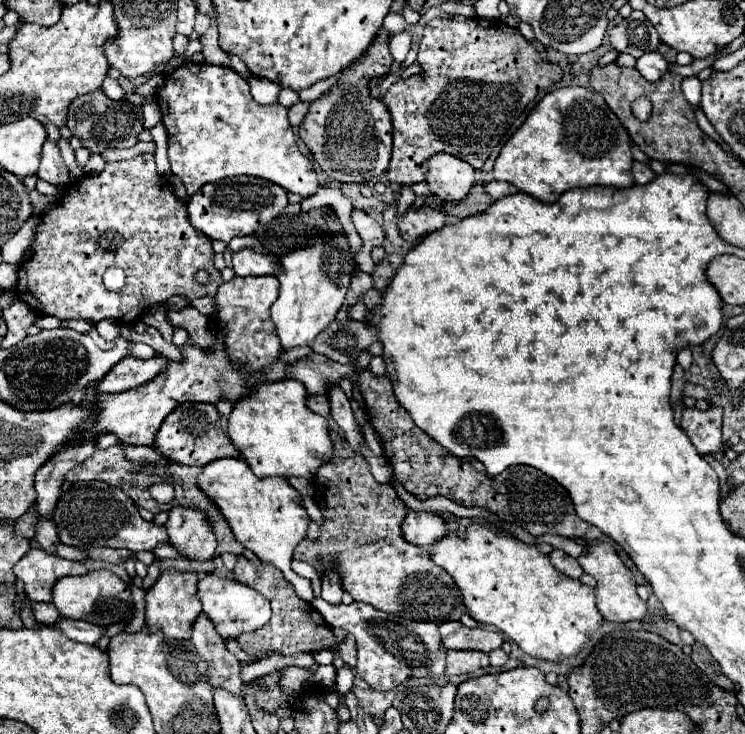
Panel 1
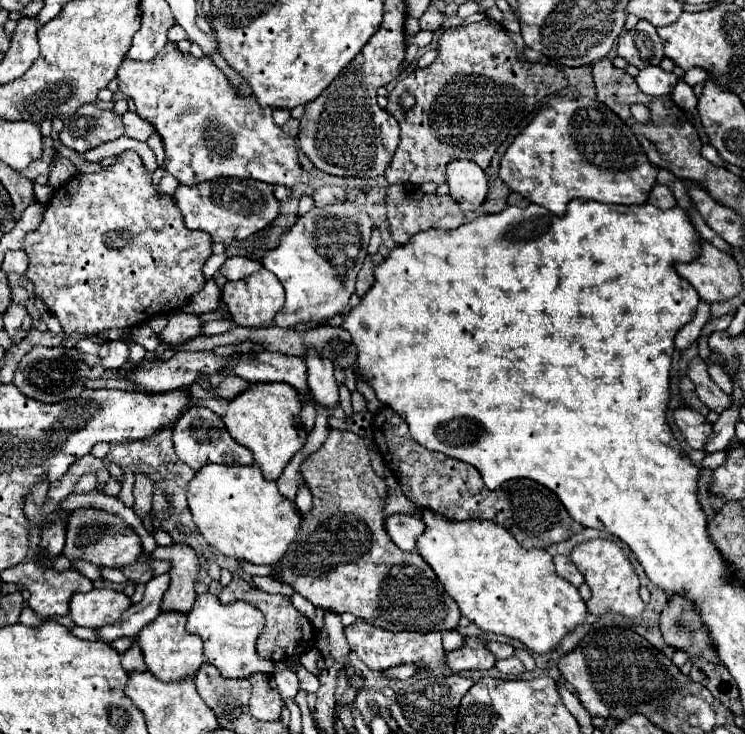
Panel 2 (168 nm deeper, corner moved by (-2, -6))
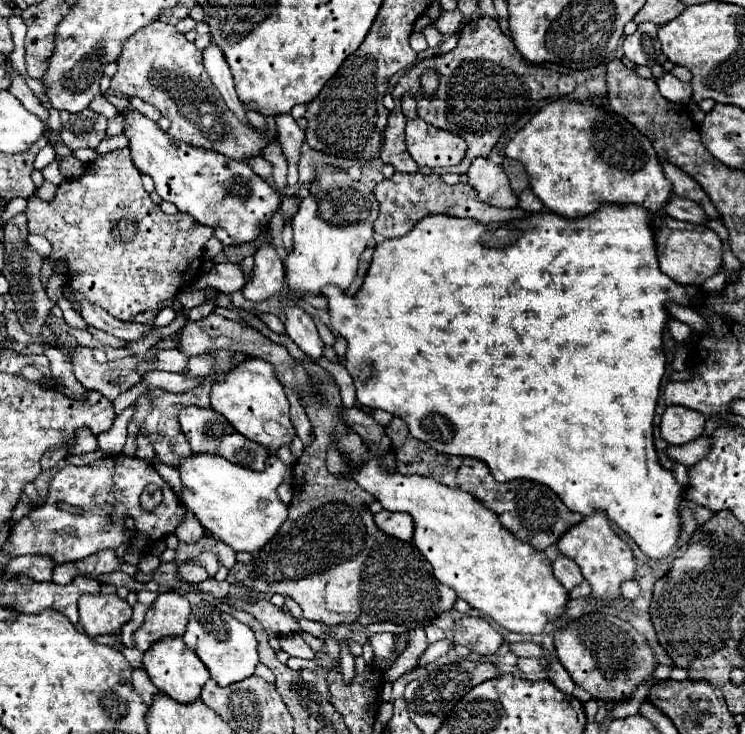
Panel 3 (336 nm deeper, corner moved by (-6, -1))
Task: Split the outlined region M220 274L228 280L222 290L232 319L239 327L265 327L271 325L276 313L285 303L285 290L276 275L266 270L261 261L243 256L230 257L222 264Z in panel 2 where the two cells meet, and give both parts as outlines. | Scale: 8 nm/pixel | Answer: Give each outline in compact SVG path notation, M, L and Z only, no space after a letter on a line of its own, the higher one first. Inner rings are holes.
M233 256L222 264L219 272L226 280L237 282L243 280L243 278L247 278L262 267L261 261L248 259L243 256Z
M264 267L250 274L243 280L227 281L222 290L222 298L225 299L232 319L239 327L265 327L271 325L276 313L285 303L285 290L276 275Z

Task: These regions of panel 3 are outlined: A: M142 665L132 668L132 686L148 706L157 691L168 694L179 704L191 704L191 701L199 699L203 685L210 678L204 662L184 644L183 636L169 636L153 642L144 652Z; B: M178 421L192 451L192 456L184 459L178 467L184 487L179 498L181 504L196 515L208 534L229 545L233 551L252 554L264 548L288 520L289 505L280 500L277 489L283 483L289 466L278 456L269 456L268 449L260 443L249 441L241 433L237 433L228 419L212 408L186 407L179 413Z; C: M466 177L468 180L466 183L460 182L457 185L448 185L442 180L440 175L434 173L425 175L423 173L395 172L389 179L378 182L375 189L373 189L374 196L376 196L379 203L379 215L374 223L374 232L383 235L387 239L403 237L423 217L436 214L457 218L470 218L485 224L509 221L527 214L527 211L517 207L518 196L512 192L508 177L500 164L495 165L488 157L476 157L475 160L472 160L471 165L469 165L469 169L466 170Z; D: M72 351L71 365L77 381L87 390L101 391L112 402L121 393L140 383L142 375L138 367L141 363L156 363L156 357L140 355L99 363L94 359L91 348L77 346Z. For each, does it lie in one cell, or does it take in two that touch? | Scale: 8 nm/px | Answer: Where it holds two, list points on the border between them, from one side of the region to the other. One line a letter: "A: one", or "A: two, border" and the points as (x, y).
A: two, border (142, 667), (146, 670), (147, 676), (158, 690)
B: two, border (192, 454), (219, 454), (225, 459), (254, 470), (261, 470), (269, 456)
C: two, border (467, 183), (477, 196), (487, 204), (499, 207), (516, 207)
D: one

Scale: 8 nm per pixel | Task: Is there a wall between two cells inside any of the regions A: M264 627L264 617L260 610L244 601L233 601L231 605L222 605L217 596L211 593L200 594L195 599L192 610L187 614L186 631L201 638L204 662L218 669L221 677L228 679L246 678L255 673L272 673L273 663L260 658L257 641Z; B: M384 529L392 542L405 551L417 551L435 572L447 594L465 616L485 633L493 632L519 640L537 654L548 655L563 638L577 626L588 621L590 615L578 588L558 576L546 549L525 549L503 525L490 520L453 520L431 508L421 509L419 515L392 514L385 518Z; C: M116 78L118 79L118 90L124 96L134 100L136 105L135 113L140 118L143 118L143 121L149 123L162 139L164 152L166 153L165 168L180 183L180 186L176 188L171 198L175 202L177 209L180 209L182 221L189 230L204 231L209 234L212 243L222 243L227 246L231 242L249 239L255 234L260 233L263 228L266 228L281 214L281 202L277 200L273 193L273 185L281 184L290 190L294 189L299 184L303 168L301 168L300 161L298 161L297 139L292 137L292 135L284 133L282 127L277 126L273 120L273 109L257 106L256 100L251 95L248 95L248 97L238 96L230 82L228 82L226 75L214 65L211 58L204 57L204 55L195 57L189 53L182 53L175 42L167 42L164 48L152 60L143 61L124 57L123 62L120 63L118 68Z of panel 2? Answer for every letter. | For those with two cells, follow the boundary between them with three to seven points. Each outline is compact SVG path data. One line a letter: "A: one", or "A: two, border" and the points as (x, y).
A: one
B: two, border (419, 515), (418, 517), (423, 523), (424, 528), (417, 535), (415, 549)
C: two, border (180, 183), (193, 185), (208, 178), (234, 176), (253, 178), (272, 185)

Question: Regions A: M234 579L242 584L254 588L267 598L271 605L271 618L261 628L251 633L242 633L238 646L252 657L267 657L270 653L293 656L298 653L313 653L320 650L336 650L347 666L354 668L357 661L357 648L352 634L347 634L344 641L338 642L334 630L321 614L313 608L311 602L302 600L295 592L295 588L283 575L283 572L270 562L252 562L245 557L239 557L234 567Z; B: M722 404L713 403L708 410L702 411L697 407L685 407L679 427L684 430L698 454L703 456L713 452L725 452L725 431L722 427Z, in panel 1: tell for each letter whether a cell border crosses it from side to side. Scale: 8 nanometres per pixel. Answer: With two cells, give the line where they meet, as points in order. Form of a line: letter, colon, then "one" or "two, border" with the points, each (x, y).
A: one
B: one

